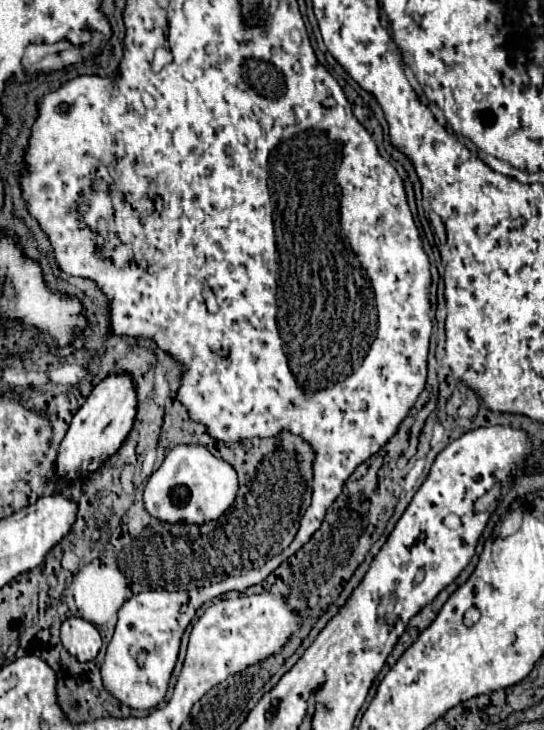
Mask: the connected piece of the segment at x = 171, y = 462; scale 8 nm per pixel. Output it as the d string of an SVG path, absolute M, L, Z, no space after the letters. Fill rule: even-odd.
M177 445L173 447L163 465L149 477L145 485L145 507L153 517L167 523L207 523L219 519L235 501L239 483L235 469L215 457L203 445Z

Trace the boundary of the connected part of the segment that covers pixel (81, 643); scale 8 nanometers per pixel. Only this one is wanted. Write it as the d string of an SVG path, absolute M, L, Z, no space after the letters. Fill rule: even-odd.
M71 617L63 621L61 643L81 663L93 661L101 649L99 631L81 617Z

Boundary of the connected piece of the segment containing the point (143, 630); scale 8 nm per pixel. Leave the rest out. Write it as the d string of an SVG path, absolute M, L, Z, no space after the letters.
M277 557L269 559L267 565L263 565L257 571L251 569L245 575L229 577L225 581L219 581L219 583L203 587L203 589L175 591L175 593L149 591L149 593L139 593L139 595L133 595L131 599L127 599L123 603L123 607L119 609L117 627L115 627L113 639L107 645L107 655L105 655L101 666L101 678L105 689L131 709L157 707L165 699L169 679L171 679L173 667L177 663L181 637L183 637L187 625L191 623L191 619L195 617L197 609L205 601L209 601L217 595L223 595L233 589L245 591L247 587L261 583L271 571L275 571L281 565L275 559Z

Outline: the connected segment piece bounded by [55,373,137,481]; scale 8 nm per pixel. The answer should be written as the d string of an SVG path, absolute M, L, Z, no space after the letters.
M129 373L107 375L87 397L85 405L75 413L71 427L61 443L61 451L55 463L59 477L67 481L83 479L89 473L97 471L105 459L109 459L125 441L127 433L133 427L137 413L137 393Z

